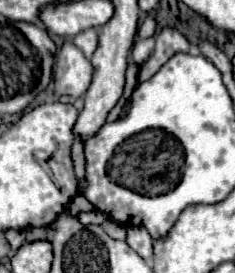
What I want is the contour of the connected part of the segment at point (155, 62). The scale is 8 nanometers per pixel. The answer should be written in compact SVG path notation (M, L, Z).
M162 28L162 32L156 36L156 48L150 54L150 58L140 66L138 72L138 84L150 80L174 54L190 52L190 42L184 34L180 34L174 28Z

